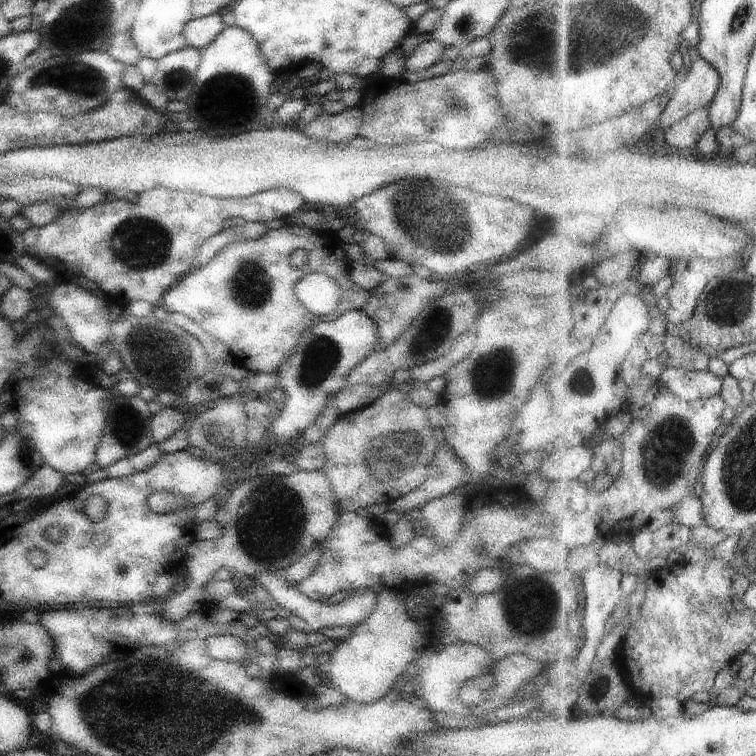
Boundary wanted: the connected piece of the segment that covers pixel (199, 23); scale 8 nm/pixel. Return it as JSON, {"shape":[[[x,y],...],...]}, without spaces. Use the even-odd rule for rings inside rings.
{"shape":[[[219,12],[209,14],[205,17],[192,19],[184,29],[186,47],[206,48],[210,46],[218,34],[225,29],[222,15]]]}

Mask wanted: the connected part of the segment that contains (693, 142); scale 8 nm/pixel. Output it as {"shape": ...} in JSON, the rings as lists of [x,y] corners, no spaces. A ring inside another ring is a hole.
{"shape":[[[702,108],[698,112],[694,112],[692,116],[684,118],[682,122],[674,124],[668,132],[666,138],[674,148],[668,148],[674,151],[686,152],[694,147],[702,140],[702,136],[710,130],[711,112],[708,108]]]}

